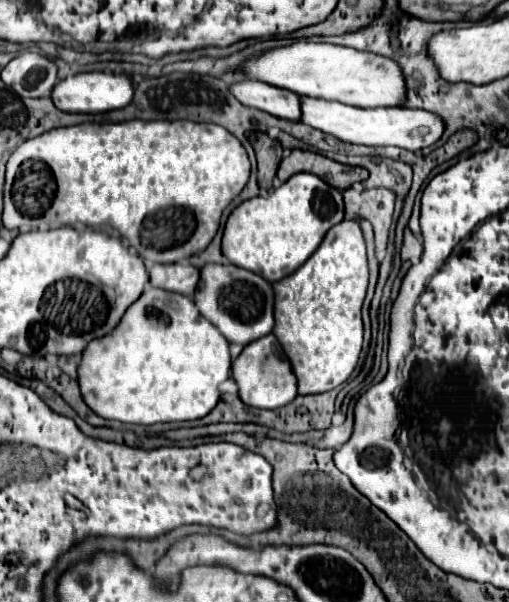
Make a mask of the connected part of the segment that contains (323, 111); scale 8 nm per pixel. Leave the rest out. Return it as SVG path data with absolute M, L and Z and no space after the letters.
M308 96L302 98L302 122L340 138L342 142L364 146L398 146L414 152L436 144L444 134L442 118L434 116L434 112L412 108L356 108L342 102Z

